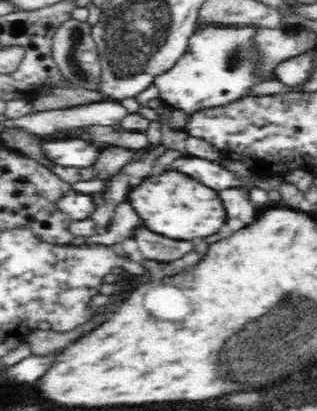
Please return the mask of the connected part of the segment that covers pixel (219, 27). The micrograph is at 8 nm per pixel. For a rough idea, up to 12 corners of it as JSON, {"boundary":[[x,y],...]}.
{"boundary":[[199,23],[154,81],[191,114],[254,93],[266,72],[256,23]]}

